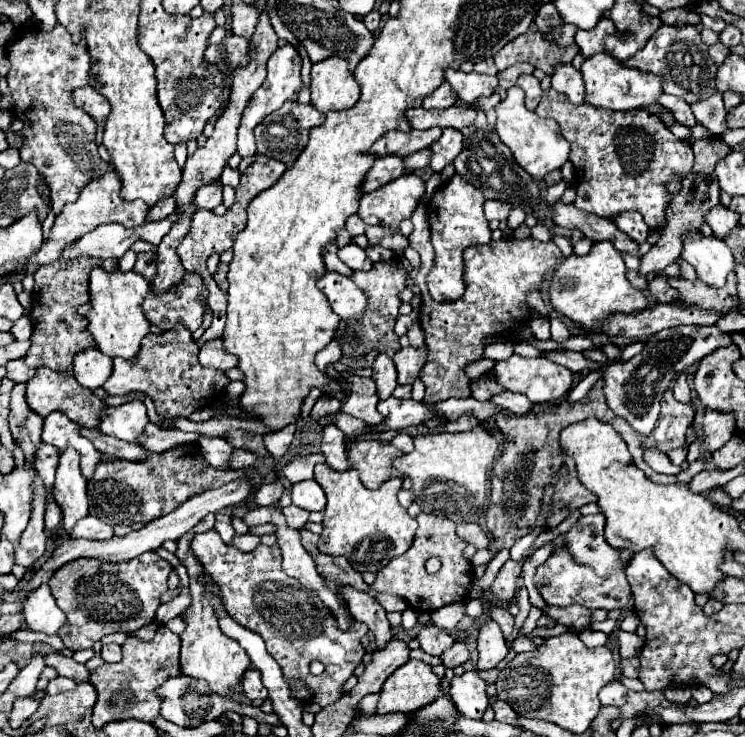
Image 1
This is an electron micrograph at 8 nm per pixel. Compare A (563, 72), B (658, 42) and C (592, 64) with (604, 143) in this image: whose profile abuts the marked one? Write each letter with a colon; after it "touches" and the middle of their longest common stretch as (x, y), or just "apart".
A: touches (567, 97)
B: apart
C: touches (611, 109)

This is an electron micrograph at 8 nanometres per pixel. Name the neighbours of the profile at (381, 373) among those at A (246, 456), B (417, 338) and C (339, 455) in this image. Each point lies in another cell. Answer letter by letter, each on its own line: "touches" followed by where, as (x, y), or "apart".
A: apart
B: apart
C: apart

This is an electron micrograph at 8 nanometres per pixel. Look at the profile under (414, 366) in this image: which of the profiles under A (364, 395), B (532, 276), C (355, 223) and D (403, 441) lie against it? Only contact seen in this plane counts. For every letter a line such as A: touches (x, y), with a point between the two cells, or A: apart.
A: apart
B: touches (423, 364)
C: apart
D: apart

